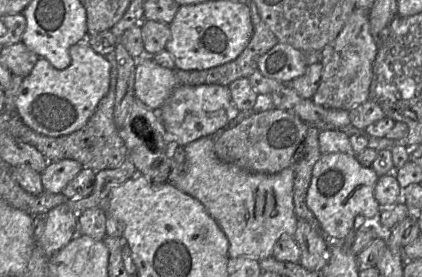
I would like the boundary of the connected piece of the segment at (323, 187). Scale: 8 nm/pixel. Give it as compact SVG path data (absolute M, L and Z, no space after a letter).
M322 154L315 163L311 184L309 186L306 205L312 211L320 223L320 230L331 242L341 242L350 233L357 217L365 220L378 220L382 210L381 205L375 199L374 189L379 176L371 167L363 167L356 160L355 155L347 154Z

